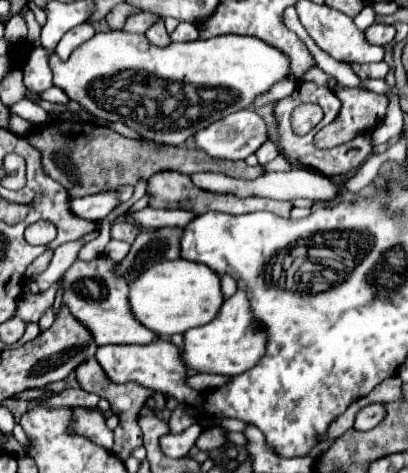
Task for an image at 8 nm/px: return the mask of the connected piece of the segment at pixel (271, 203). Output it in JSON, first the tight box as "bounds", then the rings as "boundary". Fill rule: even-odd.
{"bounds":[146,171,292,217],"boundary":[[[166,171],[166,173],[158,173],[152,179],[148,179],[146,185],[146,195],[148,199],[148,207],[152,209],[188,209],[196,215],[208,213],[208,211],[222,211],[222,213],[230,213],[230,215],[244,215],[244,213],[252,213],[252,211],[272,211],[276,215],[282,217],[290,217],[292,211],[292,203],[284,203],[284,201],[274,201],[274,199],[260,199],[260,197],[246,197],[240,199],[236,195],[220,195],[220,193],[208,193],[204,189],[198,189],[188,175],[182,173],[174,173],[174,171]]]}

